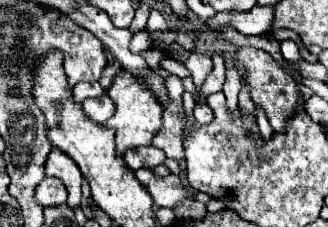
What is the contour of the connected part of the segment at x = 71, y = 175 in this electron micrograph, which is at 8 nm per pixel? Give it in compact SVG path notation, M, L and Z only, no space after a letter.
M51 149L47 161L45 161L45 173L47 175L53 175L53 177L59 177L67 191L69 191L69 199L67 199L67 205L73 209L81 203L81 181L83 181L83 175L79 171L79 167L75 165L75 161L71 161L71 157L67 157L61 149Z

